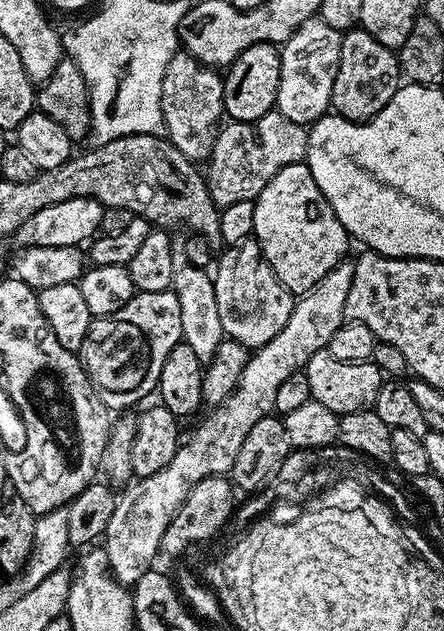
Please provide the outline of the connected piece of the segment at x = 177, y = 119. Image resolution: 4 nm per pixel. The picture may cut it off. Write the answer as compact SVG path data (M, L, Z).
M177 50L170 58L170 66L166 66L166 74L162 78L162 114L166 122L166 137L193 162L199 161L199 156L204 158L209 155L210 141L221 123L220 116L225 115L224 81L221 73L216 72L219 71L215 67L200 63L188 52Z

